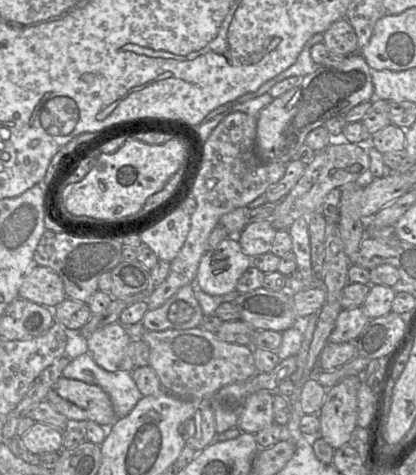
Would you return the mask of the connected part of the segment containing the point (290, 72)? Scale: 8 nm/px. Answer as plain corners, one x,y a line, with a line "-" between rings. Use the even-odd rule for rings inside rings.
323,33
314,34
304,45
294,64
283,72
261,85
255,92
247,93
237,99
228,102
231,108
237,104
243,104
251,99
267,94
269,90
277,83
291,77
305,77
315,72
320,66
311,59
311,49
313,46
323,43

